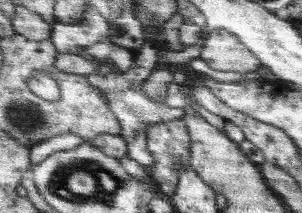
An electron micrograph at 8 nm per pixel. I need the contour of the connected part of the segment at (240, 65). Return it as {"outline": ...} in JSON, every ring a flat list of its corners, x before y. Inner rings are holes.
{"outline":[[214,30,201,41,203,49,199,59,212,70,252,73,260,67,260,61,239,40,236,34,226,30]]}

